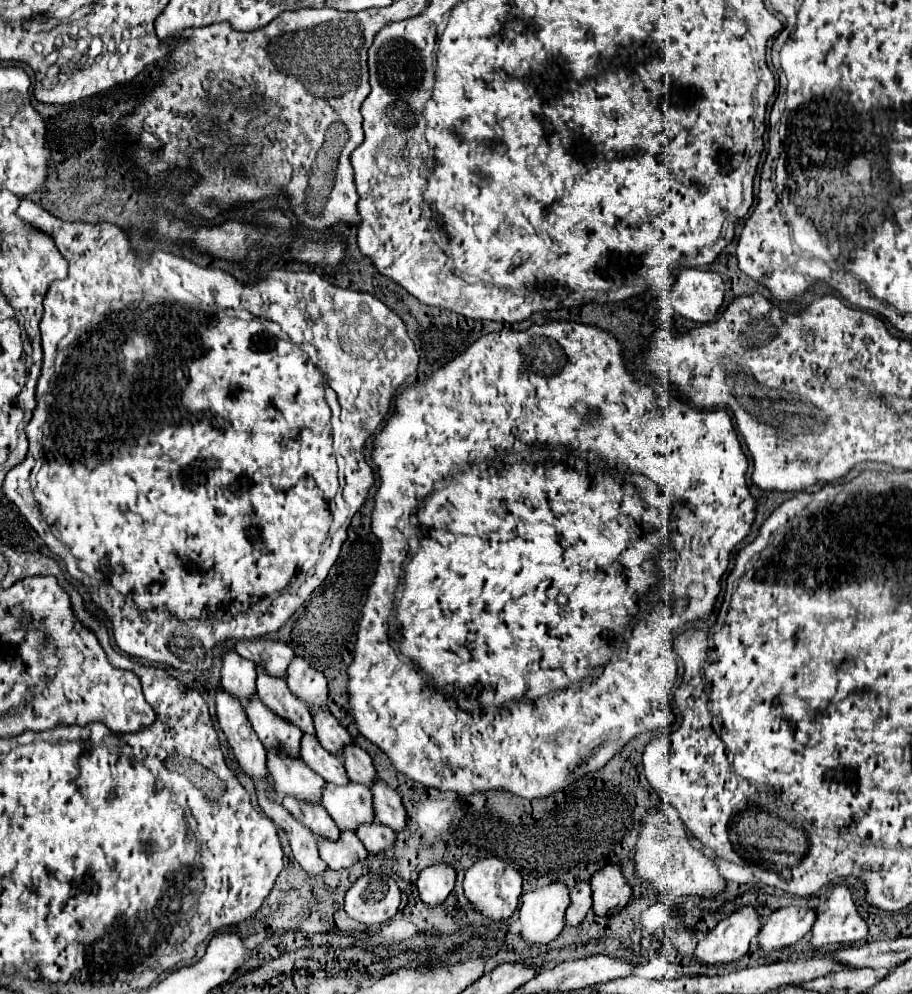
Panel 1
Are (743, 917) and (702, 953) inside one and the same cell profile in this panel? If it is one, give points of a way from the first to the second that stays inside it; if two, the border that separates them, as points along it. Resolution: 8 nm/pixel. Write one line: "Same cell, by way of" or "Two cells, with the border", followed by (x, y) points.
Same cell, by way of (724, 941), (710, 948)

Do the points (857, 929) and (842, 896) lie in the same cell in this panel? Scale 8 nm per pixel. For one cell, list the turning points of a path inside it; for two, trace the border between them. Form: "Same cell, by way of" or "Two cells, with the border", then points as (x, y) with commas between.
Same cell, by way of (860, 928)

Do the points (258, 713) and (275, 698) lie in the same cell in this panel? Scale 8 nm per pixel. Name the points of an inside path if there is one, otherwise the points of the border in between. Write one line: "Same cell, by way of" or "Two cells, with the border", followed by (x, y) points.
Two cells, with the border (256, 693), (257, 697), (274, 714), (285, 718), (285, 721), (292, 722), (303, 733)

